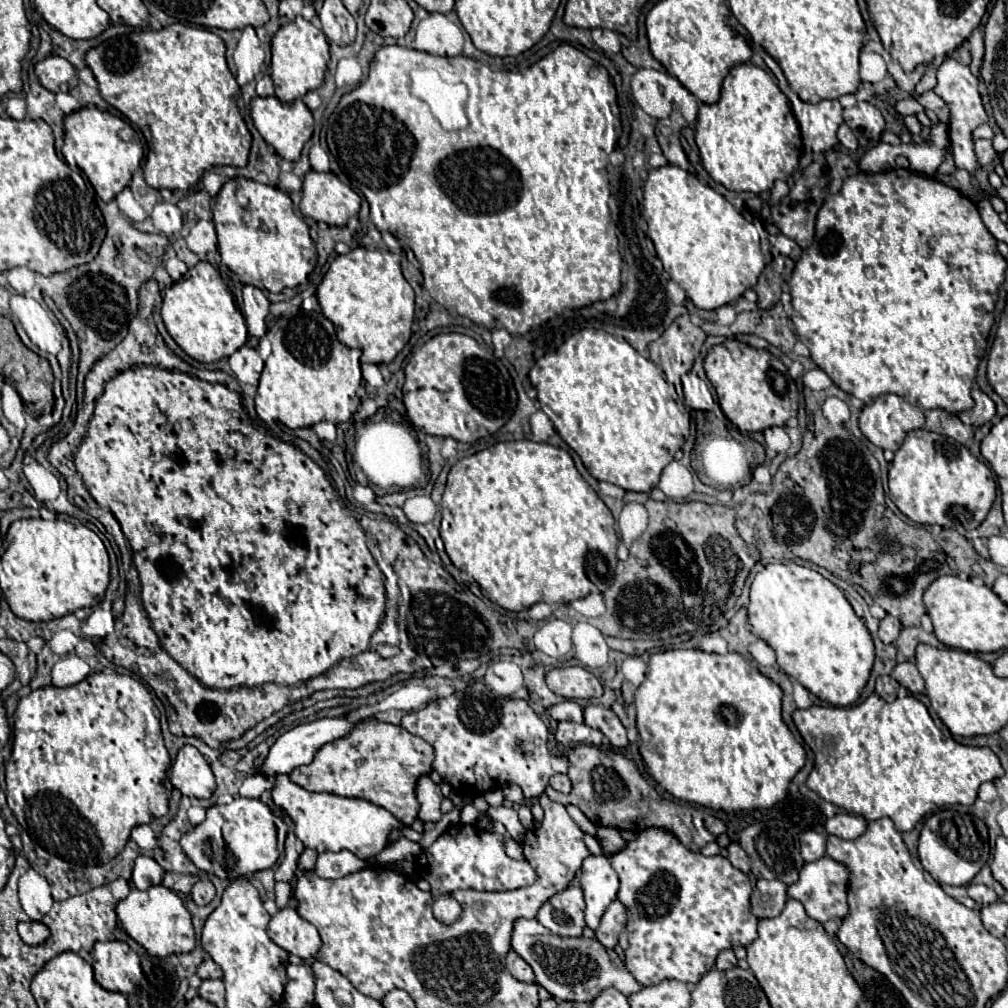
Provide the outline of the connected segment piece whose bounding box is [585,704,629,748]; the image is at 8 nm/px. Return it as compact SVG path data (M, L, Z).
M595 704L587 706L585 708L585 724L601 730L615 748L625 748L629 744L625 726L621 724L621 720L617 718L617 714L611 708L595 706Z

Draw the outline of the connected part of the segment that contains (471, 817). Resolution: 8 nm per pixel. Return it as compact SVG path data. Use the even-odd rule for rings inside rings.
M467 804L461 811L460 821L464 825L474 824L480 817L481 813L471 804Z

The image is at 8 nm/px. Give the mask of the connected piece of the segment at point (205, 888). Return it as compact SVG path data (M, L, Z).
M199 880L197 884L193 884L193 890L191 890L191 898L197 906L205 906L209 904L213 898L215 898L215 888L209 880Z

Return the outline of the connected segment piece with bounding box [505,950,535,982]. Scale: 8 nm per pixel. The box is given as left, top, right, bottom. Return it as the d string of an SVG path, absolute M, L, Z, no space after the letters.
M509 950L507 960L505 960L505 966L507 966L507 970L509 970L517 980L521 980L521 982L535 982L531 966L529 966L517 952Z

